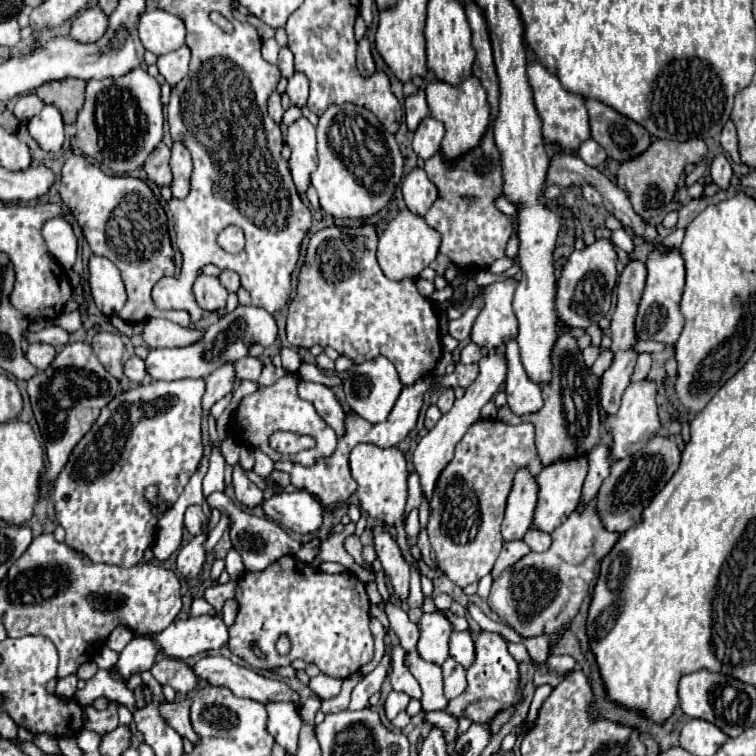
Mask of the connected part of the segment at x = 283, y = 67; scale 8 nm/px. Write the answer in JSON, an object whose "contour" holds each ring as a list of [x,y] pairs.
{"contour":[[[281,49],[279,59],[277,59],[277,67],[279,67],[281,75],[287,77],[287,79],[295,73],[295,69],[293,69],[293,53],[289,49]]]}

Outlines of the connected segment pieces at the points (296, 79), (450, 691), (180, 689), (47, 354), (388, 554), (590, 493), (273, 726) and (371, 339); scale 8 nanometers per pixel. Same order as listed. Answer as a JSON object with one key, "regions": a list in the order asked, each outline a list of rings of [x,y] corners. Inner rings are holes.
{"regions":[[[[295,73],[295,75],[289,79],[287,95],[289,95],[289,99],[291,99],[291,105],[305,107],[307,97],[309,97],[309,81],[307,81],[307,77],[305,77],[303,73]]],[[[447,659],[443,665],[443,693],[447,699],[455,699],[457,695],[461,695],[467,687],[467,679],[465,679],[465,669],[455,665],[453,659]]],[[[169,657],[159,659],[151,667],[151,673],[161,685],[171,685],[179,695],[189,695],[199,687],[191,667],[177,659],[169,659]]],[[[31,343],[25,355],[39,371],[45,371],[51,365],[51,361],[55,359],[57,351],[55,351],[55,347],[45,345],[45,343]]],[[[387,525],[383,527],[375,527],[373,529],[373,537],[375,537],[375,551],[377,551],[377,559],[383,565],[383,571],[387,575],[387,579],[391,581],[393,593],[397,595],[397,599],[405,601],[409,597],[409,567],[403,561],[401,549],[399,545],[389,537],[387,533]]],[[[597,445],[591,453],[589,453],[589,471],[583,483],[583,491],[581,491],[581,499],[577,505],[577,511],[583,511],[583,507],[587,507],[587,503],[591,503],[591,499],[595,499],[601,481],[609,475],[611,463],[609,463],[609,449],[605,445]]],[[[271,701],[265,703],[269,725],[267,731],[275,737],[275,741],[287,751],[297,753],[297,737],[301,729],[301,719],[295,703],[291,701]]],[[[371,225],[349,229],[349,227],[327,227],[309,239],[305,263],[299,271],[297,295],[289,305],[287,315],[287,339],[295,347],[333,347],[339,355],[349,357],[355,365],[373,357],[387,357],[399,373],[403,385],[413,385],[419,379],[433,373],[437,359],[443,355],[441,337],[437,341],[437,315],[433,305],[423,299],[415,287],[415,281],[391,281],[383,275],[375,251],[377,231]]]]}

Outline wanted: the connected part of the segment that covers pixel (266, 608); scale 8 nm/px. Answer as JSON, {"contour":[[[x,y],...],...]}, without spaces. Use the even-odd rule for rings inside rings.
{"contour":[[[285,555],[265,571],[247,571],[239,579],[235,599],[239,601],[239,615],[229,629],[227,647],[253,667],[273,669],[277,665],[291,665],[293,659],[303,659],[305,663],[315,663],[325,675],[345,679],[373,659],[369,597],[365,585],[353,573],[321,573]],[[281,635],[287,635],[291,641],[291,651],[287,655],[279,655],[275,649]],[[255,647],[263,651],[263,659],[253,655]]]}

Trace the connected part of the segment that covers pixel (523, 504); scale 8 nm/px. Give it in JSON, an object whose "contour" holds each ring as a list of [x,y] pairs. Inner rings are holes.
{"contour":[[[521,469],[515,473],[505,519],[501,525],[501,535],[505,543],[511,539],[523,539],[525,531],[531,527],[535,505],[537,505],[537,491],[539,491],[537,481],[531,477],[527,469]]]}

